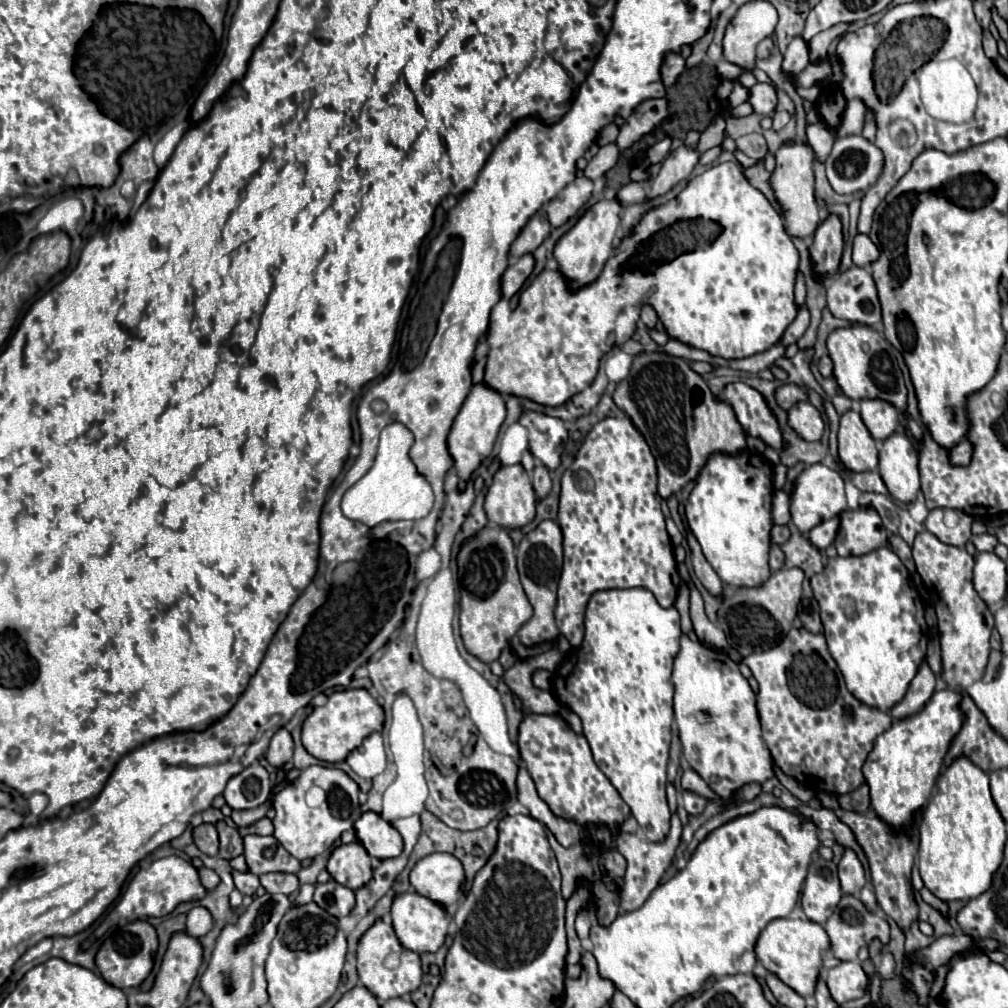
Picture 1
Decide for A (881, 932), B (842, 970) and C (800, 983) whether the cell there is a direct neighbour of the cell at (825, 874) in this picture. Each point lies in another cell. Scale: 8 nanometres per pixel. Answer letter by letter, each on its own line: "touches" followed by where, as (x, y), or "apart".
A: touches (833, 910)
B: apart
C: touches (812, 921)

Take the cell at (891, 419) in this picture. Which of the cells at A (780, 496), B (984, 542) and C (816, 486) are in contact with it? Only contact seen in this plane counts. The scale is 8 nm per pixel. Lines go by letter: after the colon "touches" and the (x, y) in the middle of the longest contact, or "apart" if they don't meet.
A: apart
B: apart
C: apart

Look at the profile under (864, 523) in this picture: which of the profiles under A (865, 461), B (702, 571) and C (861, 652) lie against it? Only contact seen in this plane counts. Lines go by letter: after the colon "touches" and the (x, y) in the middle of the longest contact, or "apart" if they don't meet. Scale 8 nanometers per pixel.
A: apart
B: apart
C: touches (862, 553)

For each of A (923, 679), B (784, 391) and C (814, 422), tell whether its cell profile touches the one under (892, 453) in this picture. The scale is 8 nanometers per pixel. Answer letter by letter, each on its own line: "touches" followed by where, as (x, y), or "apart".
A: apart
B: apart
C: apart

